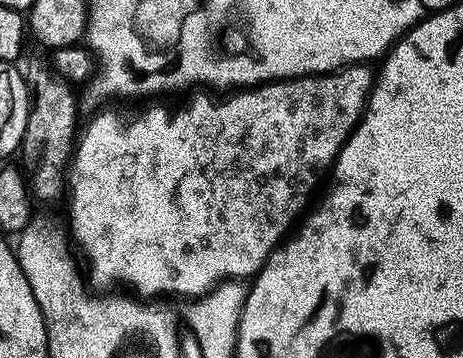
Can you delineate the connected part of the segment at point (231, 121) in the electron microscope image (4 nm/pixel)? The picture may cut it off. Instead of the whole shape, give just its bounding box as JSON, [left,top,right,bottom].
[66,64,374,300]

